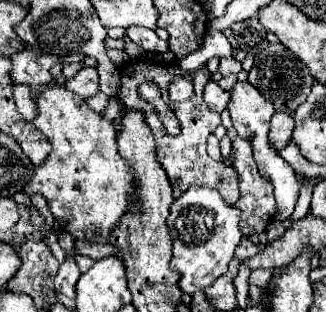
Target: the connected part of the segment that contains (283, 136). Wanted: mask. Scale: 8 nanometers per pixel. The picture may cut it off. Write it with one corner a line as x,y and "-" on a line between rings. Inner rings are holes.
276,112
272,116
272,126
270,126
270,144
280,152
288,142
290,134
294,130
294,120
288,112

